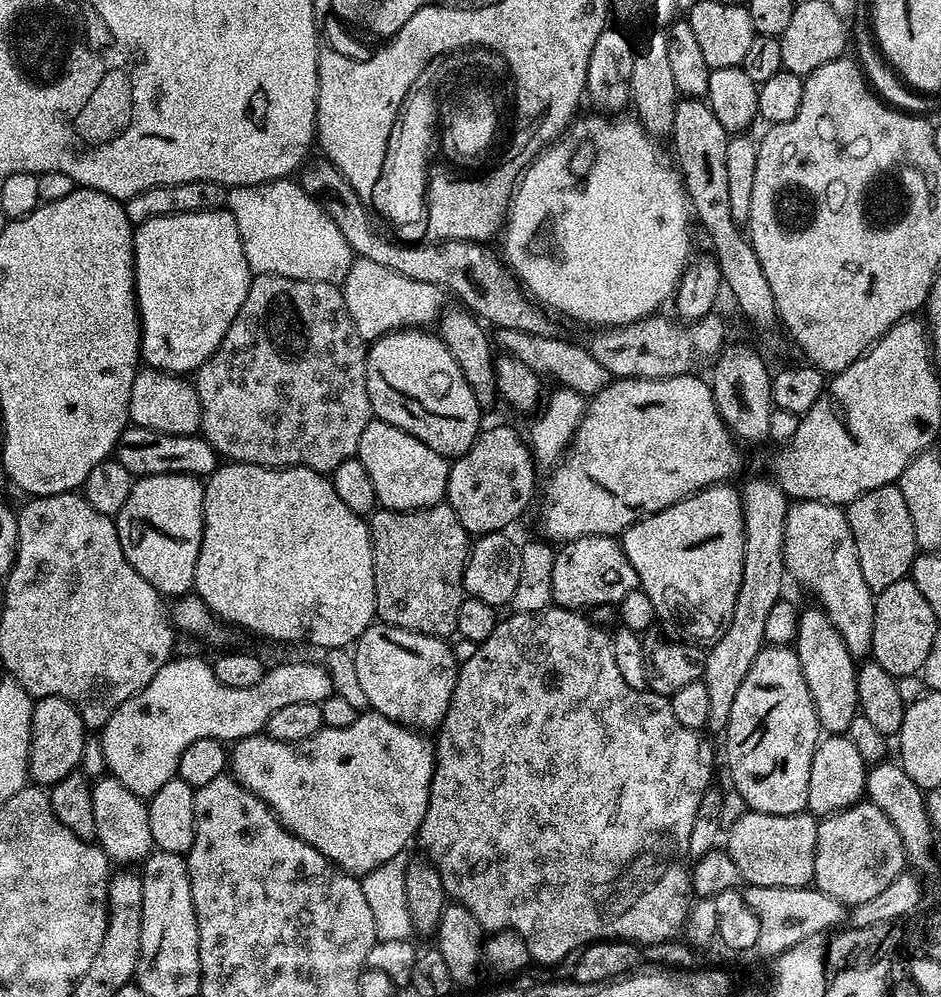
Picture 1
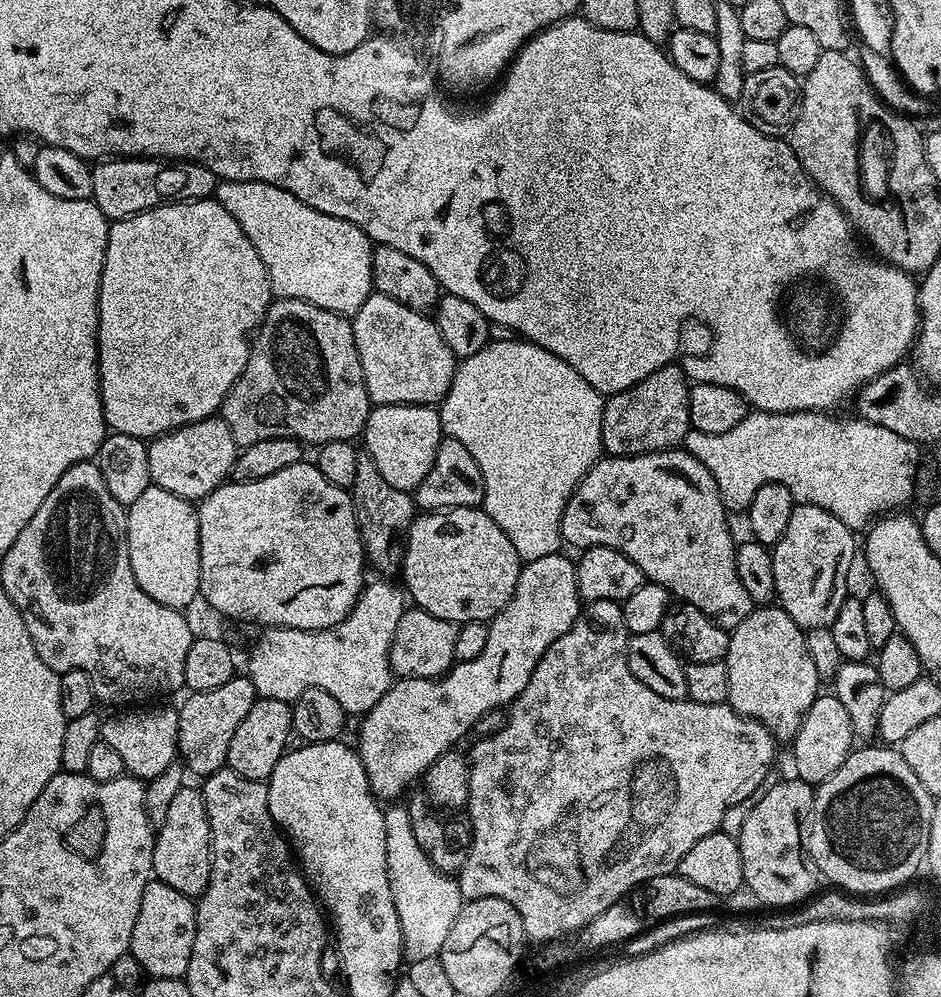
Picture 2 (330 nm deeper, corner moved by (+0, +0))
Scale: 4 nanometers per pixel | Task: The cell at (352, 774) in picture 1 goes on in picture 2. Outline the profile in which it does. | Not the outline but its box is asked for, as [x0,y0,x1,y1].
[358,552,582,801]

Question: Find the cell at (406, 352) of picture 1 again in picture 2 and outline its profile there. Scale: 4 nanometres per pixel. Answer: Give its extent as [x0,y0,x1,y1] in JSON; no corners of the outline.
[351,291,458,406]

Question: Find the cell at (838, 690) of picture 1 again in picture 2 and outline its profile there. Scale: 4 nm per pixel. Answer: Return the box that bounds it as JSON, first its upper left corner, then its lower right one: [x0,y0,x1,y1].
[771,504,858,628]

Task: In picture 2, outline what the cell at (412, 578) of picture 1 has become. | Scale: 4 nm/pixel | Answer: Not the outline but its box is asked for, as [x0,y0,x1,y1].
[350,451,418,578]

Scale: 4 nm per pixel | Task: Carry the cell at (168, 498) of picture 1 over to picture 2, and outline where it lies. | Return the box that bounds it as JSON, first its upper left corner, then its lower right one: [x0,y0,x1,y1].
[126,486,200,609]

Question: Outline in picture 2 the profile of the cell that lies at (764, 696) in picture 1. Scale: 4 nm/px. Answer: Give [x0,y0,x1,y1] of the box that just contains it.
[726,636,822,742]

